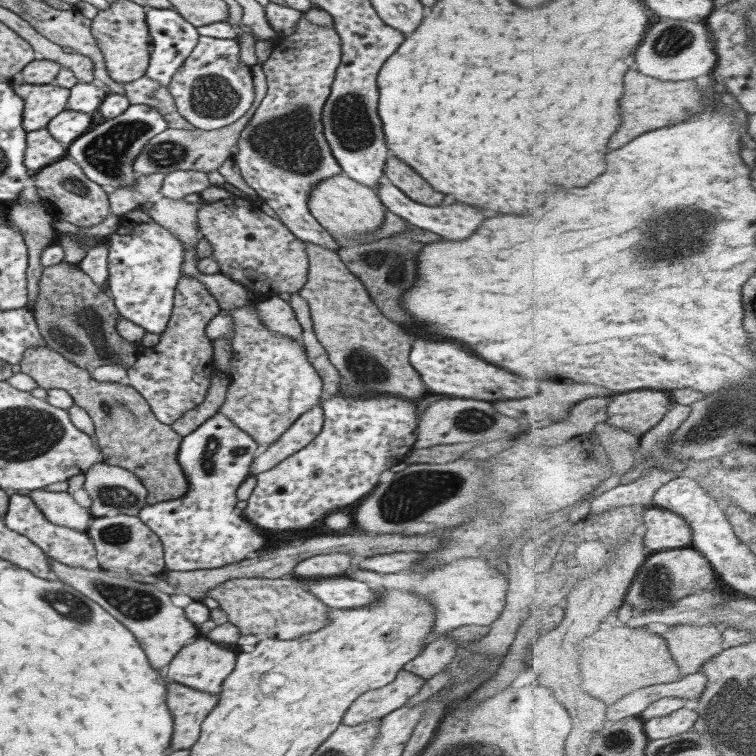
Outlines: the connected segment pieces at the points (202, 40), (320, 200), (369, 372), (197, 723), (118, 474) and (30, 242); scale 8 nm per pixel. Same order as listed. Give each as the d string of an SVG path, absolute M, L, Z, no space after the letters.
M199 35L193 52L178 68L178 72L174 73L167 90L174 99L178 114L195 129L206 131L219 130L237 122L248 112L255 97L253 74L251 68L240 61L237 39L212 38L206 35Z
M342 172L325 178L310 192L307 202L310 214L332 235L340 247L377 241L404 232L410 227L408 221L386 210L375 190L358 184Z
M305 242L305 251L309 258L309 273L307 281L298 293L310 307L314 333L319 343L327 350L331 363L340 373L338 395L369 397L378 393L386 393L410 400L424 396L428 392L427 386L409 361L411 346L416 336L406 334L401 324L392 322L381 313L361 280L348 270L337 252L308 242Z
M170 681L167 705L173 716L174 730L170 750L190 749L199 739L202 721L218 704L219 695Z
M100 462L95 464L85 474L72 476L68 480L67 493L73 493L85 488L92 500L91 515L96 518L116 516L118 513L126 513L130 516L139 514L140 509L143 509L148 504L147 490L142 486L142 482L133 471L126 470L124 467L114 466L110 463Z
M16 200L8 203L8 209L7 218L21 231L28 249L26 307L32 309L39 295L39 279L44 270L40 255L47 246L56 244L57 231L53 228L53 216L40 200L31 203Z

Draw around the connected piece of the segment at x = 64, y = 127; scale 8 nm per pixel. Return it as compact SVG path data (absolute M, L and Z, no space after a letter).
M67 108L48 123L46 130L68 148L76 138L88 132L91 120L92 114L76 112Z

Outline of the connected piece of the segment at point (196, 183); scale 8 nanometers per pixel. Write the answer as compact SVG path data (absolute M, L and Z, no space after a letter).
M179 170L165 175L160 192L164 198L184 199L190 194L202 193L213 186L207 174L195 170Z

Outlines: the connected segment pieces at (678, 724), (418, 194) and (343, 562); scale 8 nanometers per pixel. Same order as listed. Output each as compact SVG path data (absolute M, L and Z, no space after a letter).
M680 709L668 716L646 721L646 732L652 741L672 738L684 732L696 729L700 723L701 712L698 709Z
M390 157L385 162L384 172L385 180L396 186L413 201L438 206L444 200L442 192L430 188L430 184L426 180L422 180L410 166L406 166L396 157Z
M348 553L320 554L302 560L293 570L295 578L319 579L320 577L337 577L351 569L351 556Z

